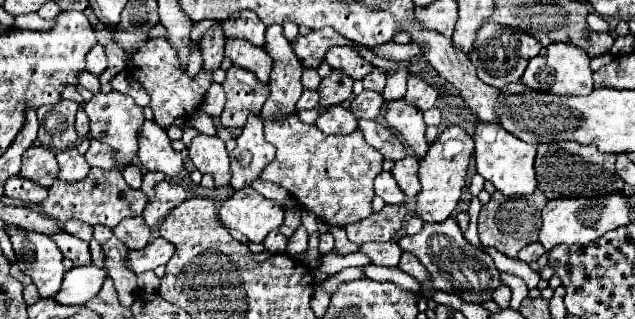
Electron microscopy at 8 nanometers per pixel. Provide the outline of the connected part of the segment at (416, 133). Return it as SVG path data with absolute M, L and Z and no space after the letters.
M405 100L389 102L385 120L389 128L397 130L405 142L413 148L413 152L423 158L429 150L429 144L425 140L425 122L423 122L423 112L415 108L413 104L407 104Z

